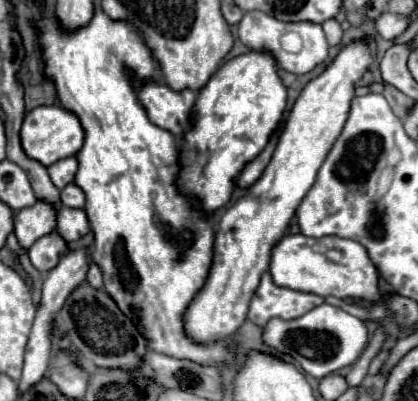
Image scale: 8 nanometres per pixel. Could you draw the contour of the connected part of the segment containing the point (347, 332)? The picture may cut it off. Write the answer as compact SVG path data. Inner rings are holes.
M321 303L303 317L291 321L273 317L263 329L263 343L279 355L291 355L305 373L321 379L359 359L363 347L367 345L367 327L365 321L349 315L347 311Z

